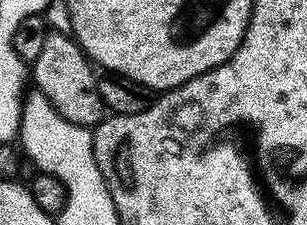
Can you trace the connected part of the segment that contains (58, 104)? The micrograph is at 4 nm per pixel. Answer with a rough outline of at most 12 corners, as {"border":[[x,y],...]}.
{"border":[[52,31],[32,85],[68,119],[104,117],[95,66],[69,32]]}

